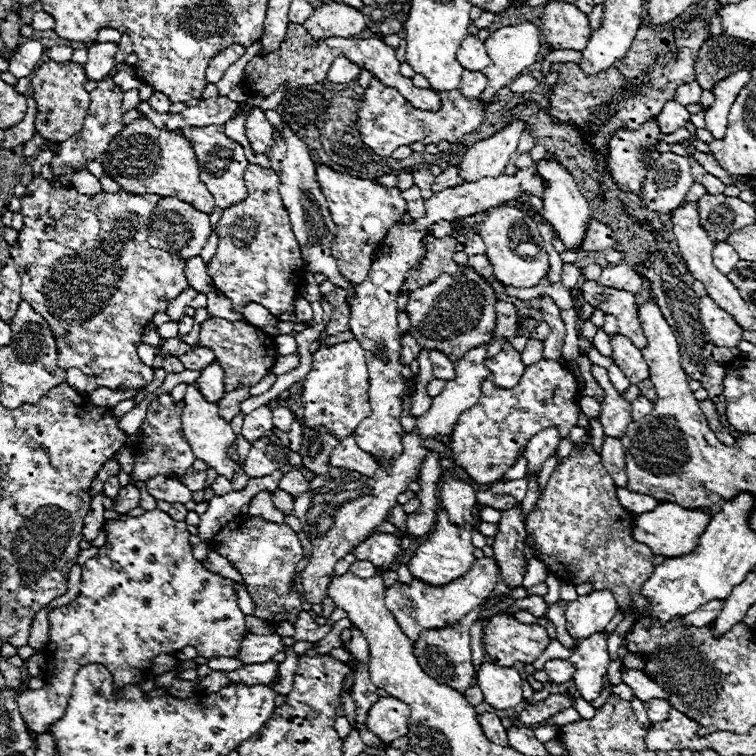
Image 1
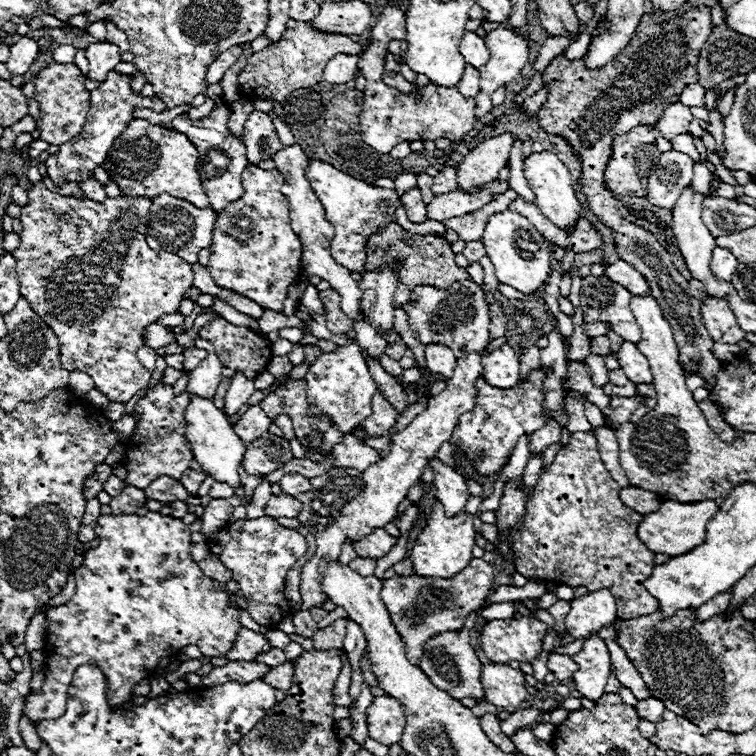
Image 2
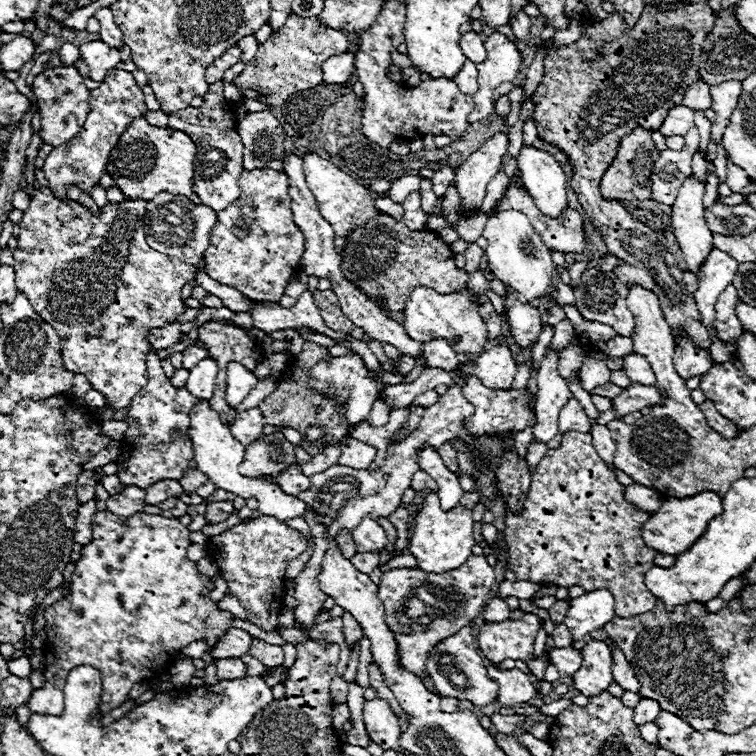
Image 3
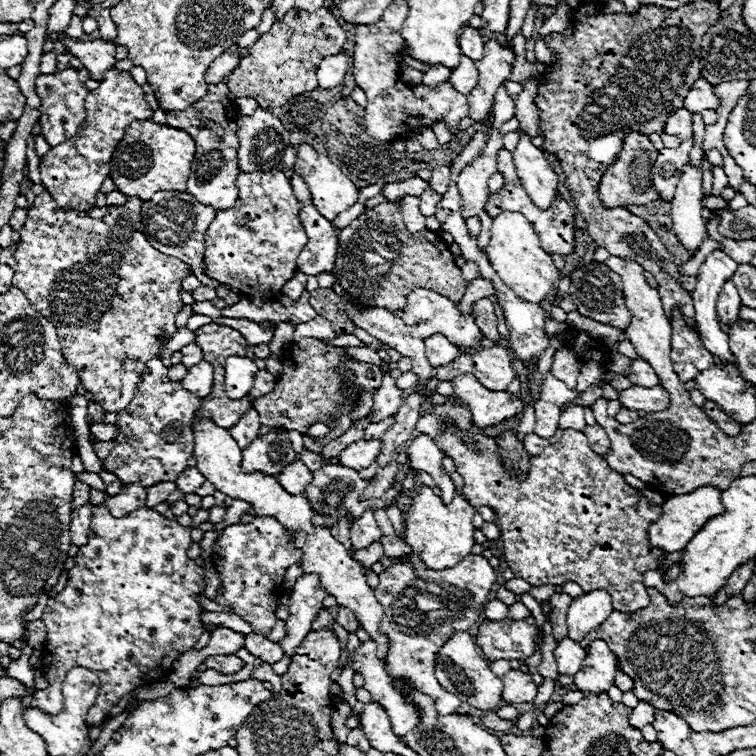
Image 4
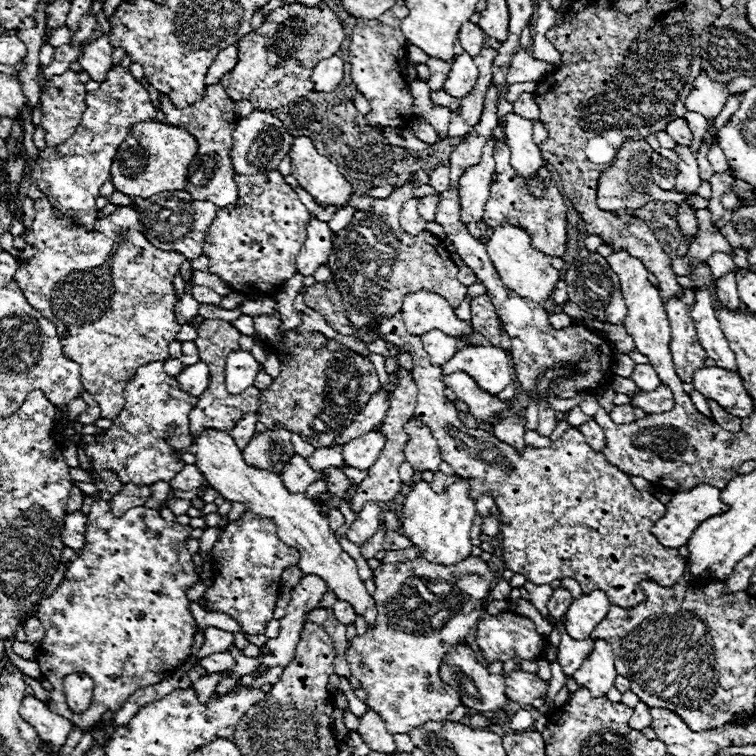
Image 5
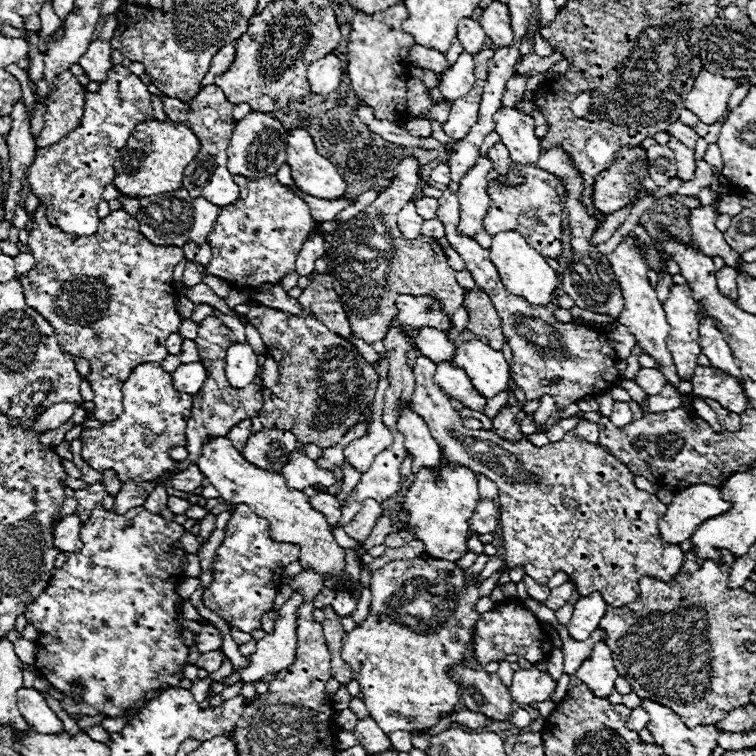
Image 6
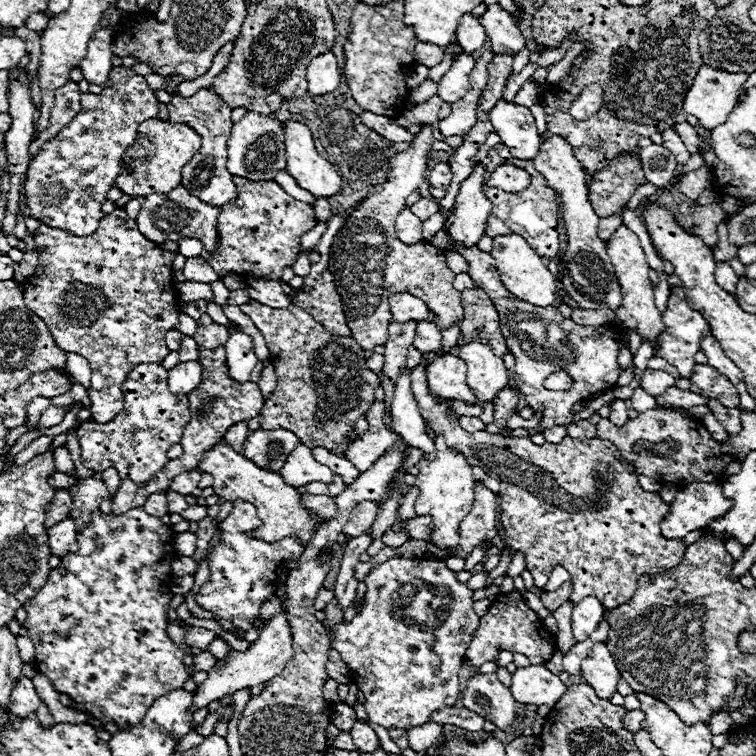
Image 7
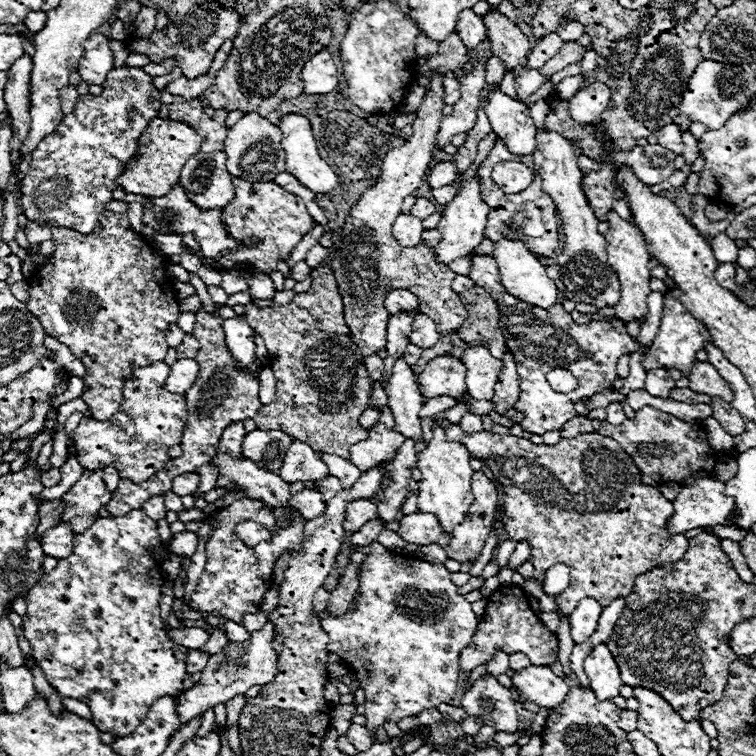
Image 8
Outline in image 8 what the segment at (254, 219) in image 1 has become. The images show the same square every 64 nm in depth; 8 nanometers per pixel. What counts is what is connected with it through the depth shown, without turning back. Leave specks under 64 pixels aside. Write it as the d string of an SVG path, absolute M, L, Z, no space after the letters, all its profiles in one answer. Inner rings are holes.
M234 178L234 200L230 200L222 208L222 220L228 228L228 234L242 242L246 238L258 238L254 248L240 246L236 252L222 252L216 260L212 260L212 266L218 270L238 270L238 268L254 268L264 274L270 274L278 270L278 260L286 262L294 246L300 242L300 238L316 224L304 206L302 198L286 192L282 186L274 182L248 182L242 178Z

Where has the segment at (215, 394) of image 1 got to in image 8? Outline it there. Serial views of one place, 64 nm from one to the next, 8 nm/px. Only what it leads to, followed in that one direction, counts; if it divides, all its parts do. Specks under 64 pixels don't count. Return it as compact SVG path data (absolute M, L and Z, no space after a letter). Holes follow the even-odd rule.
M178 360L174 366L170 366L168 378L166 378L166 388L168 392L184 394L196 380L198 376L198 364L196 360Z

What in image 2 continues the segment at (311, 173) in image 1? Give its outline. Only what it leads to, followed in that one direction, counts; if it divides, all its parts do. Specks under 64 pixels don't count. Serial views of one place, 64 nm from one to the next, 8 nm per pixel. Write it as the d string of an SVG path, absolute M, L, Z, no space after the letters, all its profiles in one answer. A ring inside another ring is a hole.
M292 144L292 146L282 146L276 156L272 156L276 170L284 176L284 196L288 200L288 208L290 208L290 224L294 228L294 232L300 236L302 242L302 272L306 276L320 276L322 280L328 280L330 286L340 294L340 306L342 310L352 318L360 318L360 298L362 292L358 288L358 282L350 276L350 272L346 272L342 266L338 266L338 262L332 258L330 254L330 242L334 238L334 228L332 224L324 218L324 206L320 204L316 192L312 190L308 178L306 178L306 168L308 168L308 156L304 154L304 150L300 148L300 144Z

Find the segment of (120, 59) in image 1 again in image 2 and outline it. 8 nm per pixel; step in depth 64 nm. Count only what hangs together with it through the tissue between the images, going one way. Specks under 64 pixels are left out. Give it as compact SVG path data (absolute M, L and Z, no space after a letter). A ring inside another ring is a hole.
M106 20L104 22L106 24L106 28L108 28L108 42L112 42L112 44L118 44L118 48L120 48L120 54L126 54L126 52L130 52L130 42L128 42L128 36L126 36L126 32L122 32L122 30L118 30L110 20Z

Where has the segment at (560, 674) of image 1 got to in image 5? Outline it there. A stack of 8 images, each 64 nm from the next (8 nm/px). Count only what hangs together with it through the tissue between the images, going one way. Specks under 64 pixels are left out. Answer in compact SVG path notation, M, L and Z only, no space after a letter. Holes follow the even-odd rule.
M548 615L548 620L554 627L562 632L562 640L560 640L560 644L558 644L558 658L556 658L556 660L558 660L558 664L562 666L562 672L568 674L568 676L572 676L572 674L582 666L582 662L588 657L588 652L592 652L594 640L590 640L590 638L588 638L588 640L582 640L582 642L572 640L572 638L566 634L563 623L554 620L550 615Z

